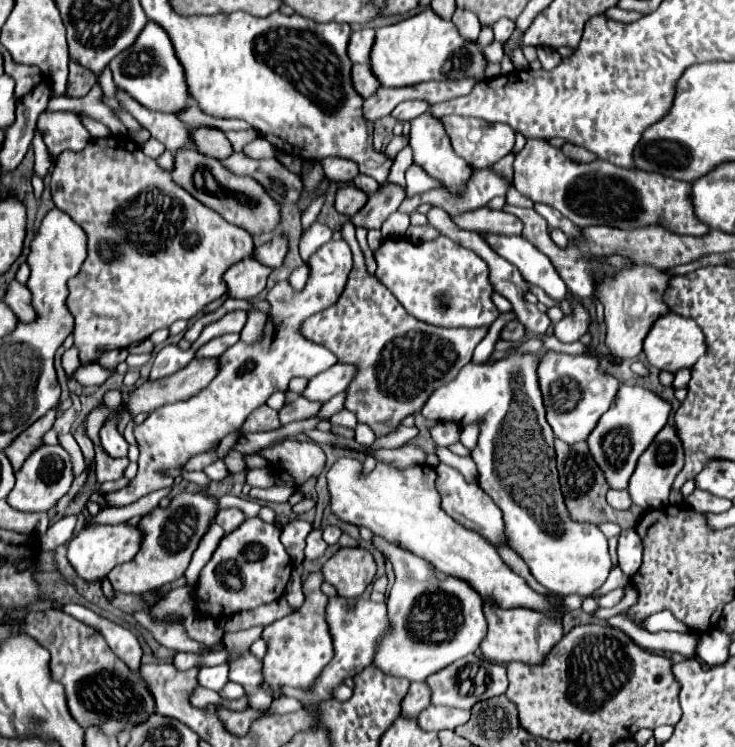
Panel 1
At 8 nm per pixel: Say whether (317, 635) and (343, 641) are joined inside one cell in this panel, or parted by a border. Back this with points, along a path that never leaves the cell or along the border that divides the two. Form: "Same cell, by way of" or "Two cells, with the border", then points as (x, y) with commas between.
Two cells, with the border (282, 695), (280, 690), (282, 686), (310, 690), (316, 684), (323, 670), (334, 659), (332, 634), (330, 633), (330, 626), (325, 616), (329, 598)

